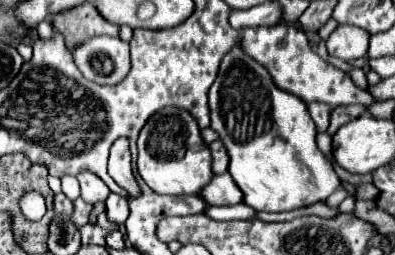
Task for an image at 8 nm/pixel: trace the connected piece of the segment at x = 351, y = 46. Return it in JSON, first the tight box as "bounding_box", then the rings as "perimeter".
{"bounding_box":[327,26,369,62],"perimeter":[[[337,26],[337,30],[327,38],[327,52],[345,62],[353,62],[367,54],[369,32],[357,26]]]}

